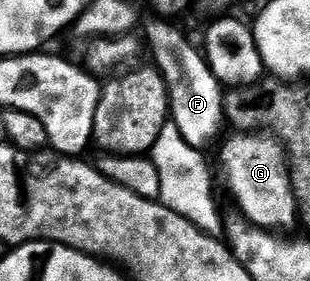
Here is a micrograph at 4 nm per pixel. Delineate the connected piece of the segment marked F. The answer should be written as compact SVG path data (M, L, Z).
M155 18L148 21L144 30L146 38L155 61L155 67L167 83L169 94L169 111L173 124L178 126L179 133L195 148L205 149L206 144L217 134L222 122L226 116L226 96L223 85L217 79L216 75L210 70L208 61L204 54L192 46L188 40L185 31L178 30L171 21L164 18Z

